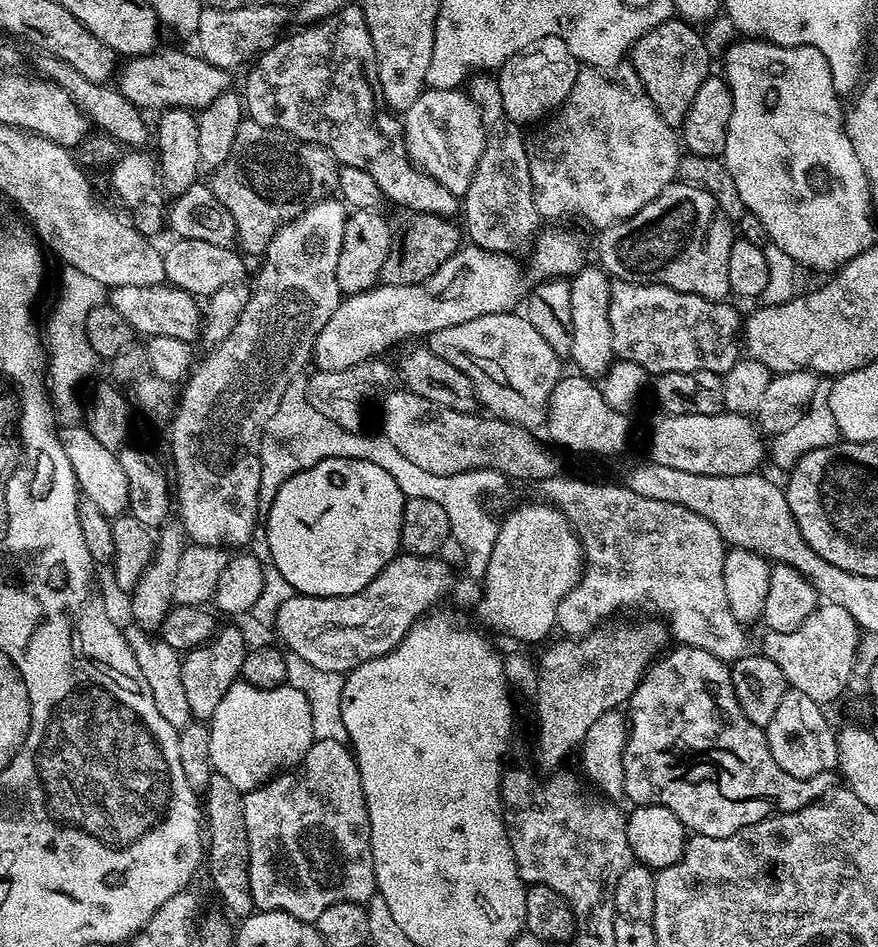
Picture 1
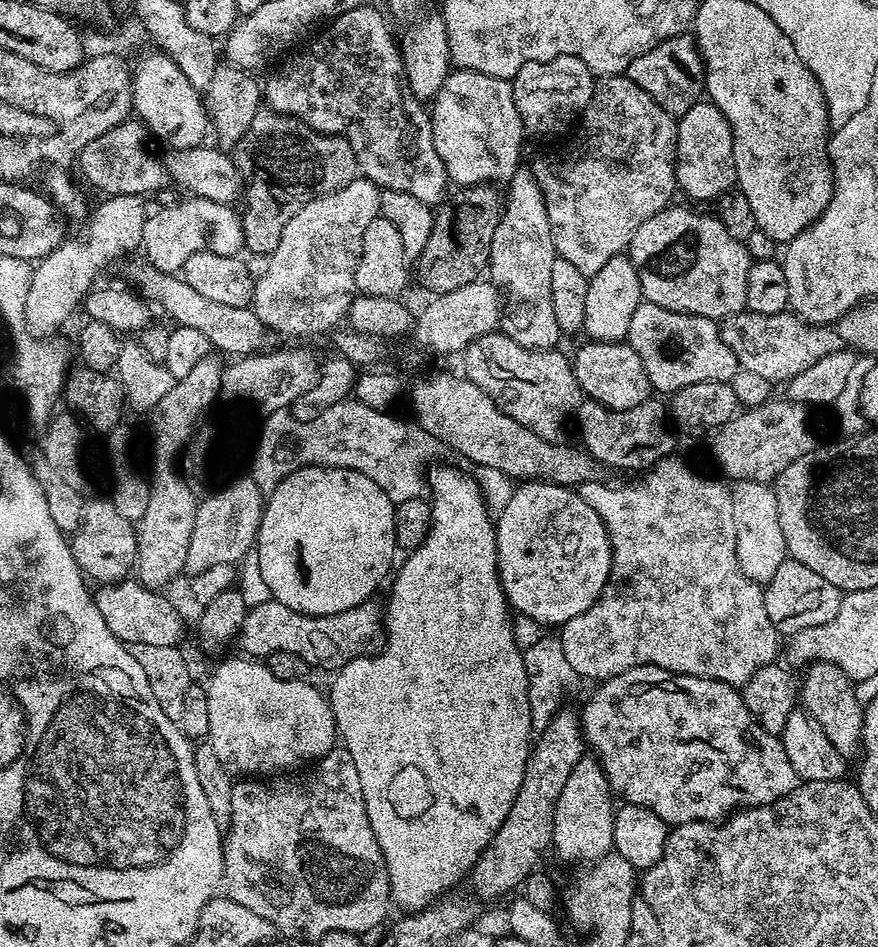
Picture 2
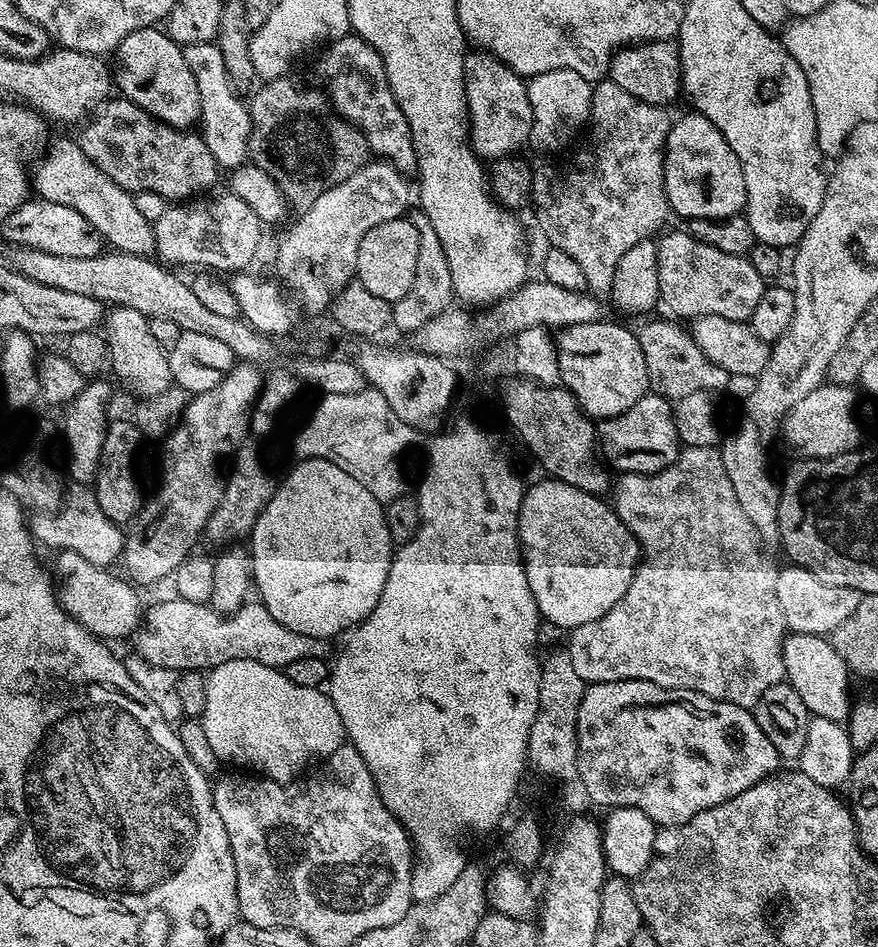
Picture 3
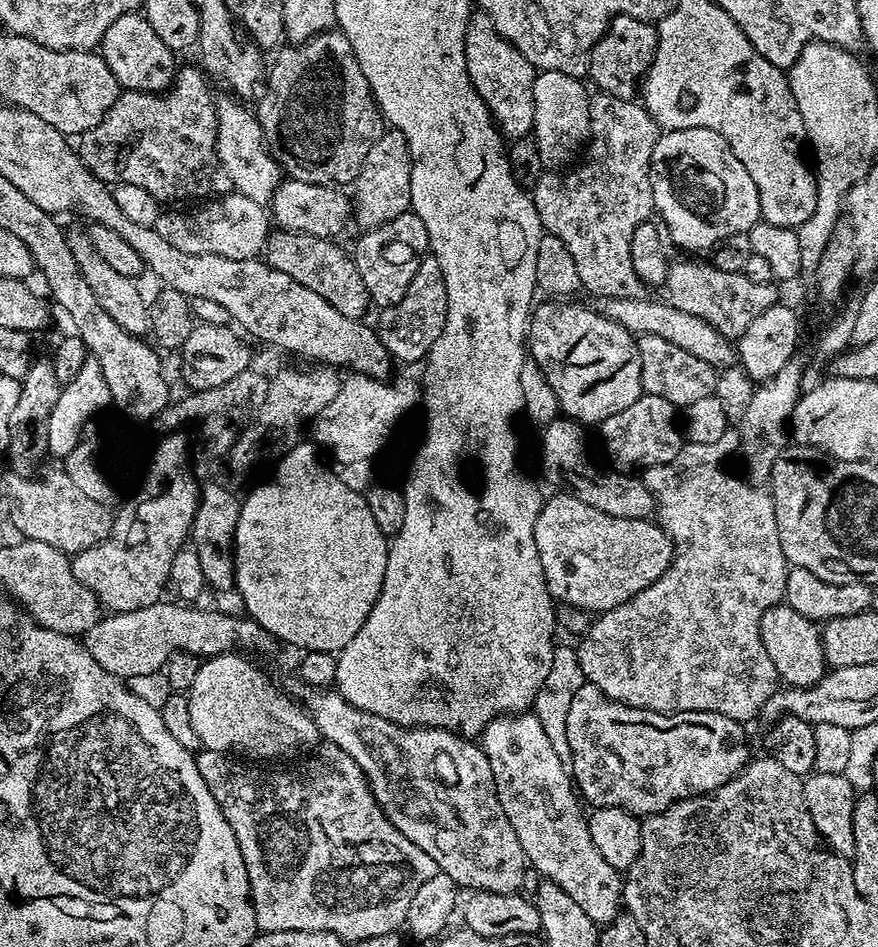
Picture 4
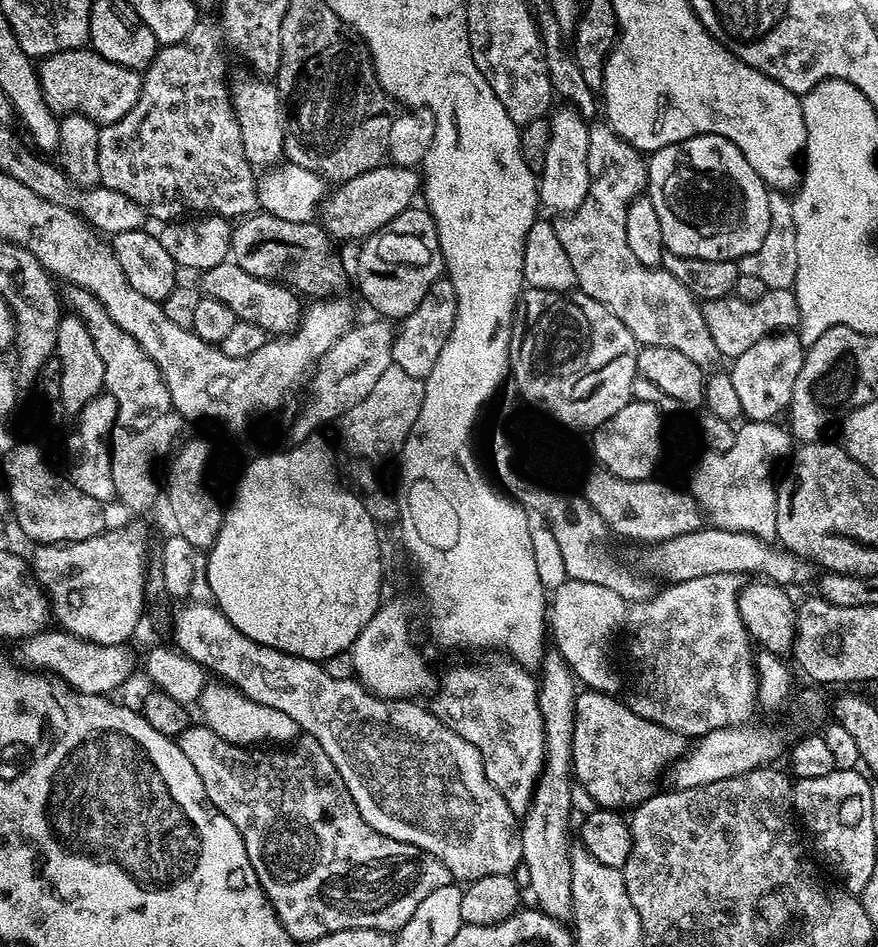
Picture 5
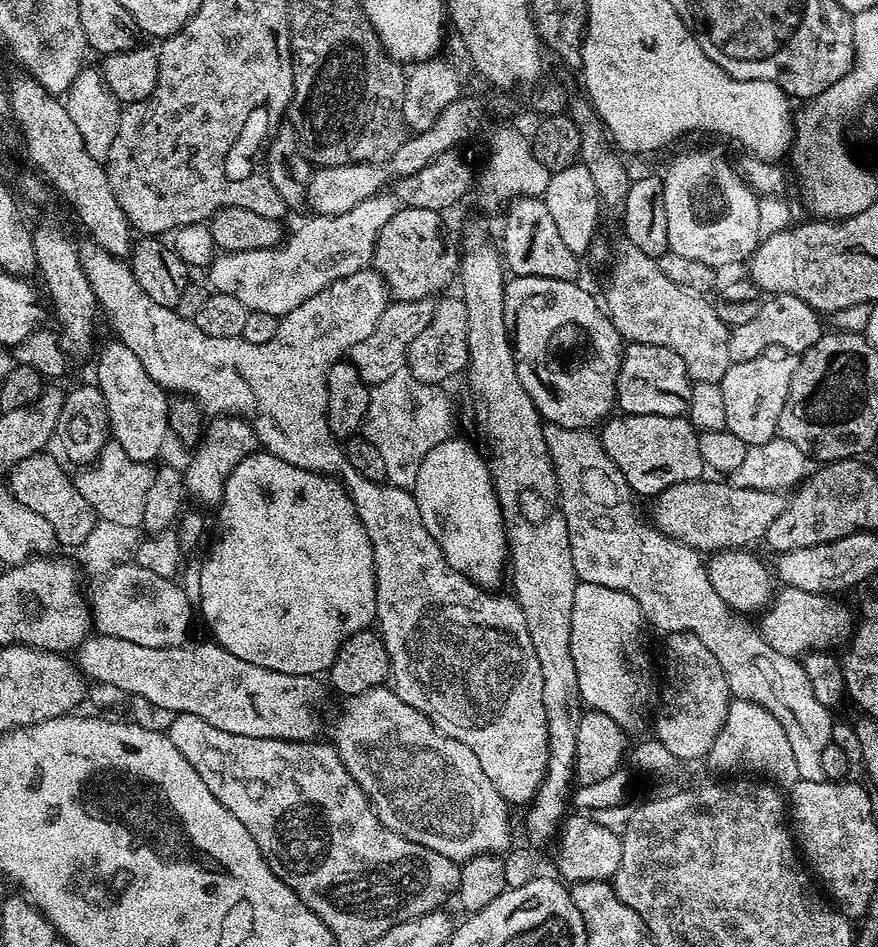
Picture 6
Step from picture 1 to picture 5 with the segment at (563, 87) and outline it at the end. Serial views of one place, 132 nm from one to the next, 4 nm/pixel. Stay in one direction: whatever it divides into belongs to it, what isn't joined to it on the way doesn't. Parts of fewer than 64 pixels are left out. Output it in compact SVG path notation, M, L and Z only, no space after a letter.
M557 107L548 120L550 135L546 146L544 169L538 174L538 191L540 203L545 209L553 208L556 214L571 214L578 210L578 206L582 206L590 186L590 134L589 121L581 117L575 108L563 107Z

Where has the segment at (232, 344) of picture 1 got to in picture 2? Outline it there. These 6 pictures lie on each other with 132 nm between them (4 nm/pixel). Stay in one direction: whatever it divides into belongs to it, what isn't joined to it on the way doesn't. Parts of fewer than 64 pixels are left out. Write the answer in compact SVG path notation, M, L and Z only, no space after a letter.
M357 178L333 192L314 198L286 222L282 239L267 257L264 273L255 277L256 293L252 295L251 307L265 329L272 331L273 328L284 336L316 336L327 328L335 329L335 324L347 317L356 292L356 267L362 254L362 234L366 234L366 226L380 215L380 194L381 189L371 180Z

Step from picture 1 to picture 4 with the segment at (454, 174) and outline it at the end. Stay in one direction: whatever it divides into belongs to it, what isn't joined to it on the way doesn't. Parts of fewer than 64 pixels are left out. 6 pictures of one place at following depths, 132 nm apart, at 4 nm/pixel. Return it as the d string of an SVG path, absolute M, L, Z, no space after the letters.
M476 10L468 17L468 29L464 35L466 70L472 89L480 95L490 110L501 136L509 141L521 140L529 135L534 122L534 82L537 69L514 47L498 34L494 22L485 12Z

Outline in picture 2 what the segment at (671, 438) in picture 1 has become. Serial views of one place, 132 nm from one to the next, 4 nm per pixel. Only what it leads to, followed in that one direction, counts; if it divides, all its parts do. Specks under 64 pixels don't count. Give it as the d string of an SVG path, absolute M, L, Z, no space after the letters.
M787 398L776 399L769 399L767 404L756 408L737 411L730 422L711 433L712 456L729 481L753 480L772 484L790 462L810 454L817 447L818 440L812 437L812 428L808 425L809 409Z

